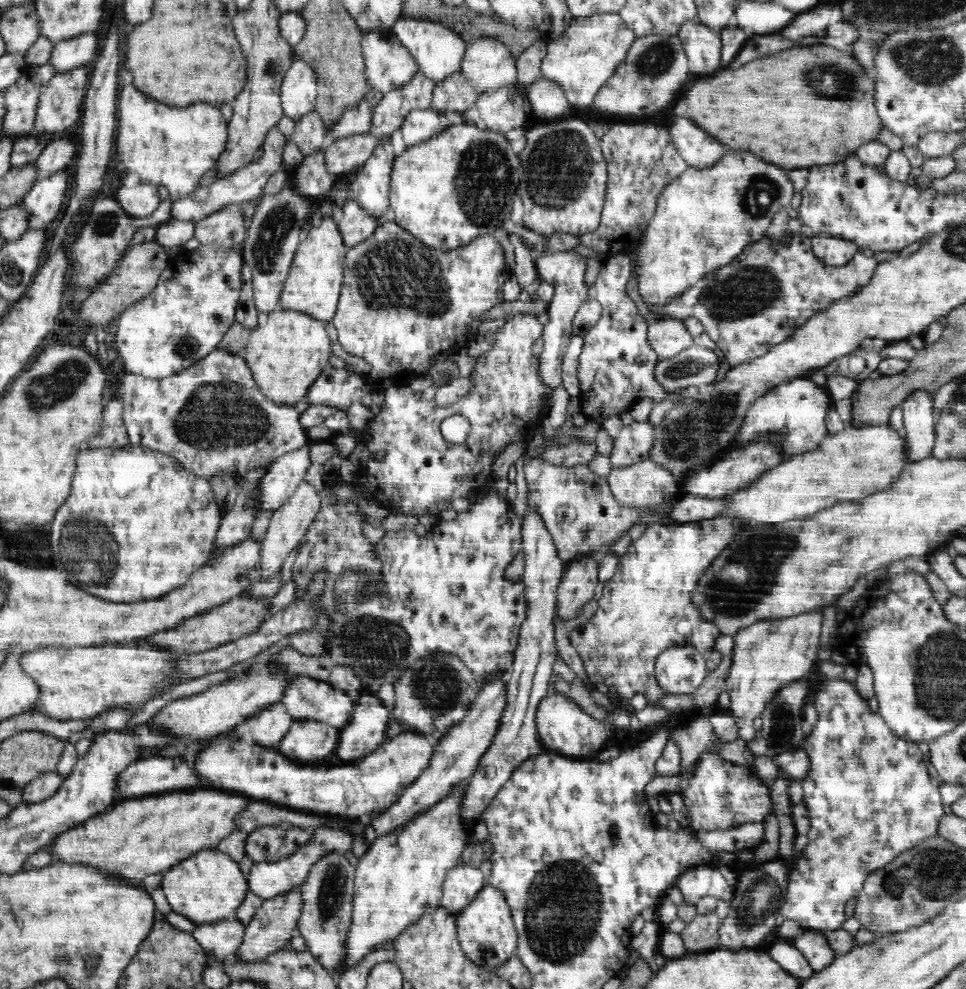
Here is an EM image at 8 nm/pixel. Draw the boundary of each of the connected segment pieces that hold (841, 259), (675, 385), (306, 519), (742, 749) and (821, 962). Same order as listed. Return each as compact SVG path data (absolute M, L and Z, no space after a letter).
M817 234L811 238L814 253L832 266L845 265L856 253L859 247L848 240Z
M693 344L677 356L656 362L652 375L662 390L670 393L690 385L708 385L718 368L714 351Z
M302 481L292 492L292 496L284 502L284 505L273 511L273 517L263 540L264 579L281 570L285 558L302 537L307 534L322 507L323 500L320 491L316 490L316 486L312 486L310 482Z
M701 717L678 726L671 735L672 745L678 749L678 773L692 770L700 753L712 750L724 757L731 757L734 764L752 765L755 760L753 750L748 748L741 736L727 740L716 733L712 718Z
M807 930L796 936L790 943L805 954L816 973L830 966L838 956L823 932Z

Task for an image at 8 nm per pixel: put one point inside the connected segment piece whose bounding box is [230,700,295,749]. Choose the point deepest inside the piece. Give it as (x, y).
(267, 730)

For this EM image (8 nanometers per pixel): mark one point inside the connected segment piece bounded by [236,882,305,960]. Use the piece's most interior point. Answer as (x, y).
(270, 930)

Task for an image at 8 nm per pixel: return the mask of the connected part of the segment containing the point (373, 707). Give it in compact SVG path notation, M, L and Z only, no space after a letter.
M373 693L361 694L349 724L341 730L335 758L355 761L387 742L390 710Z

